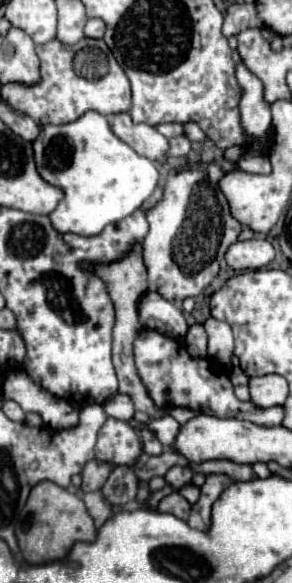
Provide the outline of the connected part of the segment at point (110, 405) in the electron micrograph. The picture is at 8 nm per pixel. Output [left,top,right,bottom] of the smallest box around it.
[103,394,135,420]

